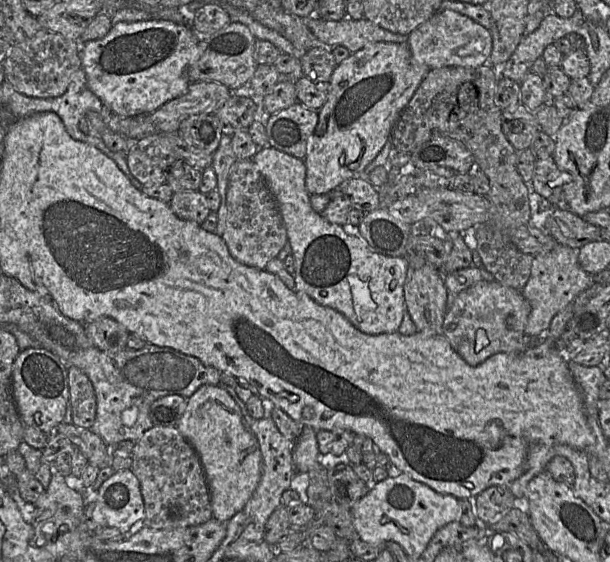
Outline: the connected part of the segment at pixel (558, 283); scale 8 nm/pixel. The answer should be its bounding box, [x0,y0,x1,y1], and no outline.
[521,244,593,337]

